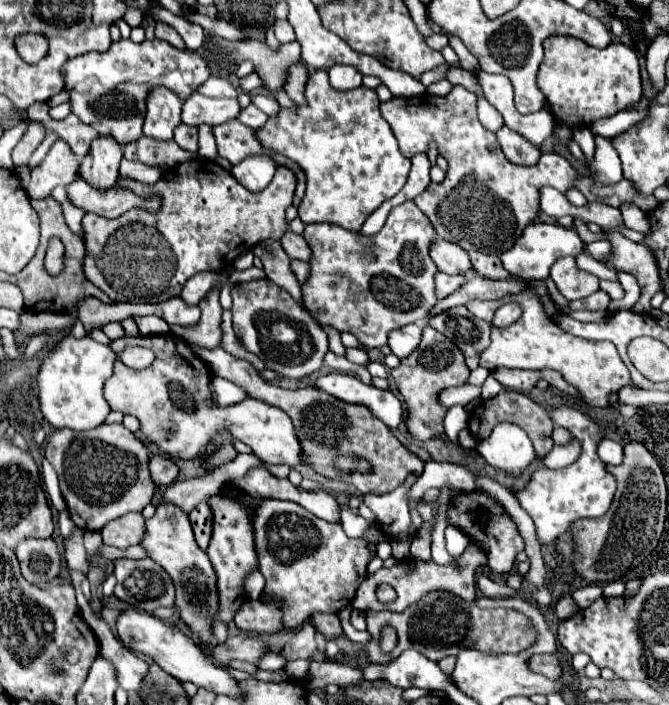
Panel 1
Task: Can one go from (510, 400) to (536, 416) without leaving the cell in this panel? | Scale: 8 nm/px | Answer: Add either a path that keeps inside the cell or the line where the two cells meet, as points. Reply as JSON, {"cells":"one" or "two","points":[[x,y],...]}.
{"cells":"one","points":[[521,416]]}

